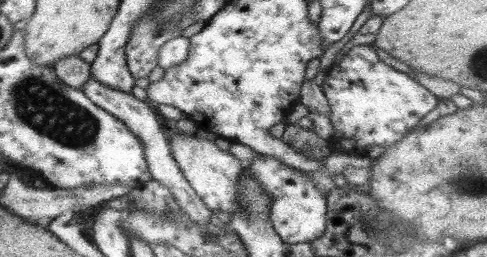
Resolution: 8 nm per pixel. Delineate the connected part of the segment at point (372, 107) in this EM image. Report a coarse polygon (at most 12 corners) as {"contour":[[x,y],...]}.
{"contour":[[352,46],[326,72],[333,152],[399,142],[437,106]]}

